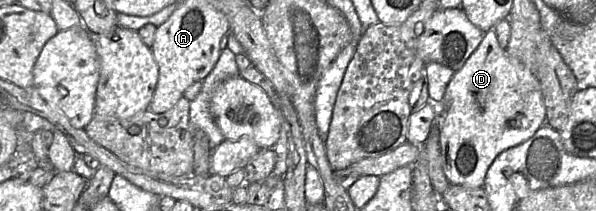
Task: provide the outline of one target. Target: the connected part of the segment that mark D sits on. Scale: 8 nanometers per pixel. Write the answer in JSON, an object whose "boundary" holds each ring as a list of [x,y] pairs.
{"boundary":[[[489,29],[463,67],[455,72],[442,100],[440,147],[447,180],[450,184],[469,188],[483,187],[494,159],[506,149],[528,140],[545,124],[546,105],[539,80],[527,67],[511,57],[506,48],[500,46],[494,29]]]}

